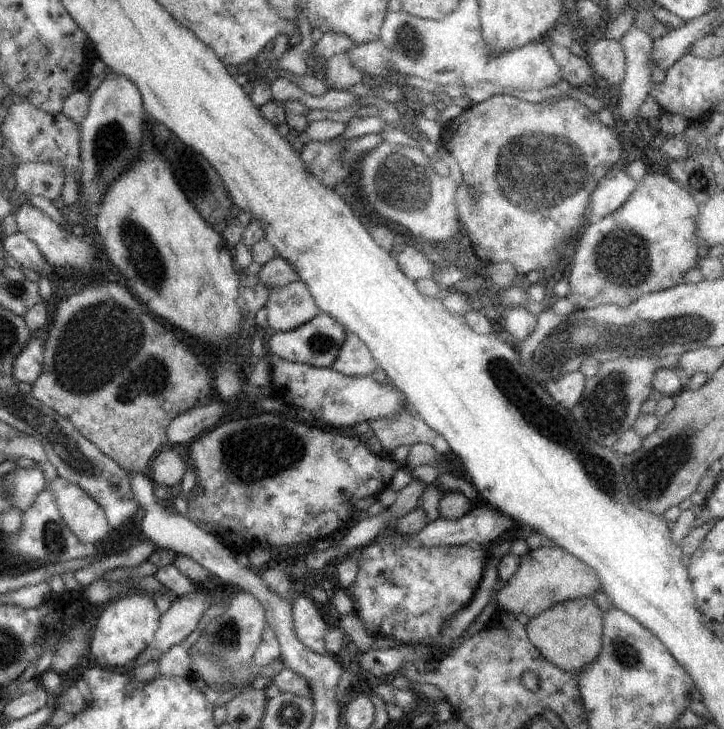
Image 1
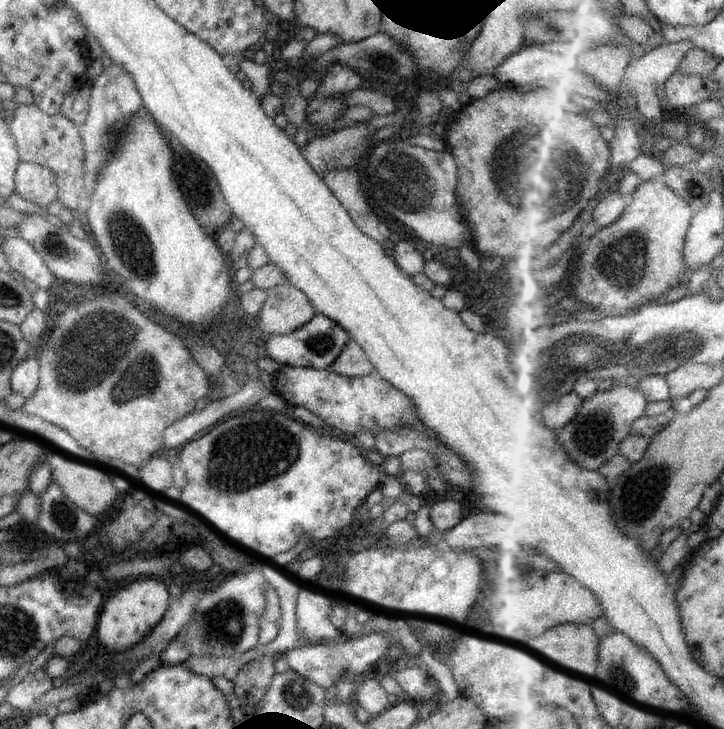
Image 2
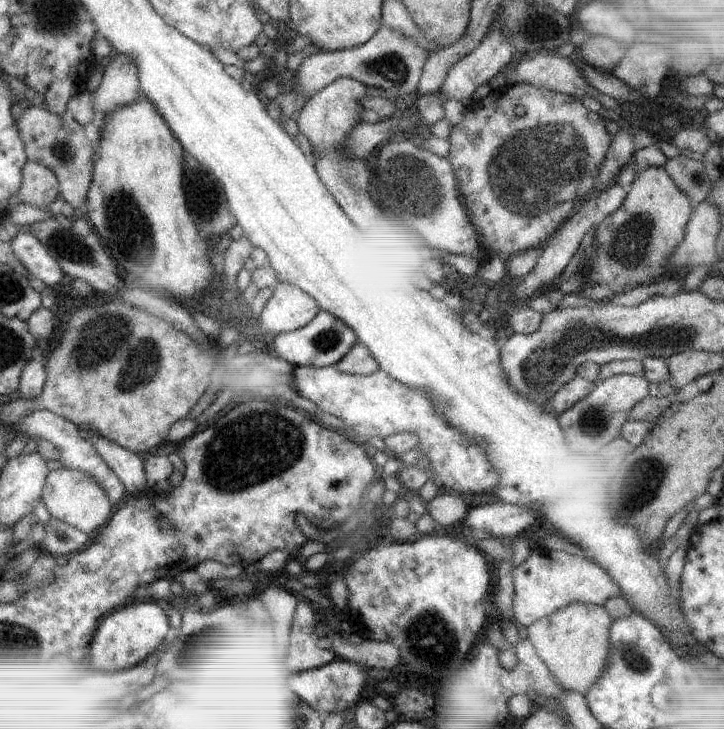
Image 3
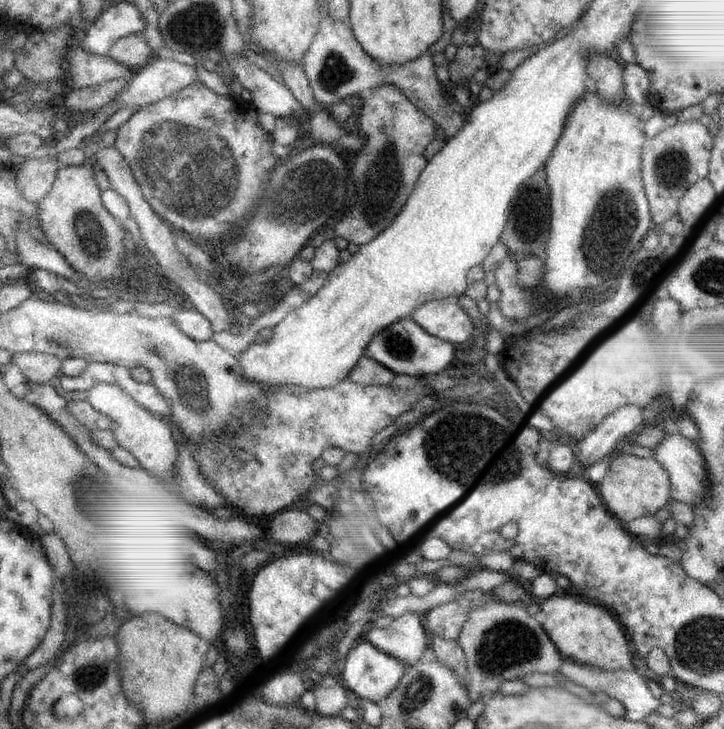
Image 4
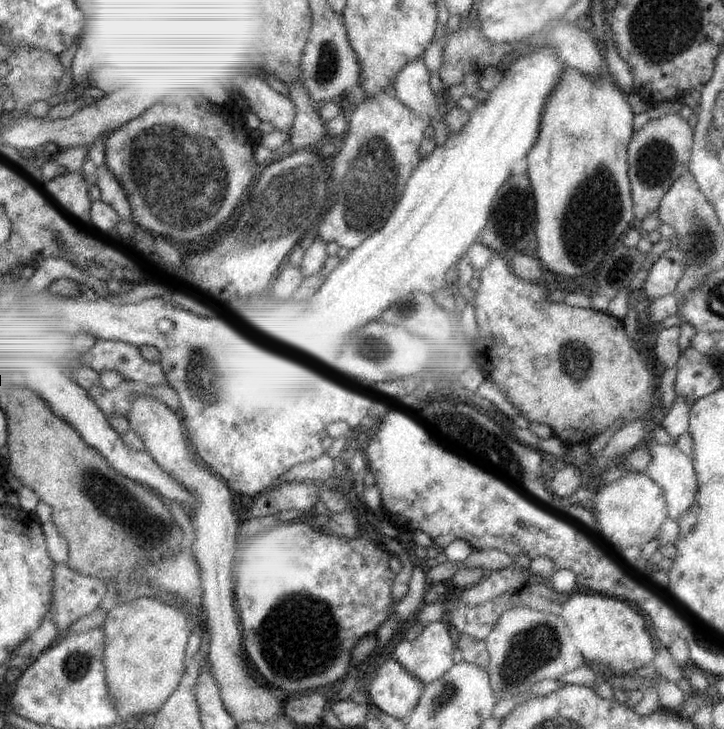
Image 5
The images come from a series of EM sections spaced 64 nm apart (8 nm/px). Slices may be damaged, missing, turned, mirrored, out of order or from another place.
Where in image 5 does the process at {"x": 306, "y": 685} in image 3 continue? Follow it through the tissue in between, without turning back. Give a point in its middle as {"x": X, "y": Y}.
{"x": 393, "y": 689}

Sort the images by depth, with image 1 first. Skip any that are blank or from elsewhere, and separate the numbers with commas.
1, 2, 3, 4, 5

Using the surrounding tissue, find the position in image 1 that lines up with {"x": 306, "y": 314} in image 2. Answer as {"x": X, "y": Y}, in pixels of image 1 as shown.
{"x": 309, "y": 312}

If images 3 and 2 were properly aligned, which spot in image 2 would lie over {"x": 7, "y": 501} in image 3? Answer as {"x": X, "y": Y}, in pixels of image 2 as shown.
{"x": 14, "y": 480}

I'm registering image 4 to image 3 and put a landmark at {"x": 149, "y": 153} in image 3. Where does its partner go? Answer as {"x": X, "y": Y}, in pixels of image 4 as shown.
{"x": 585, "y": 164}

